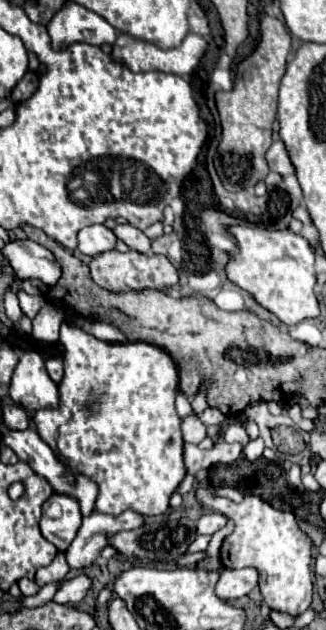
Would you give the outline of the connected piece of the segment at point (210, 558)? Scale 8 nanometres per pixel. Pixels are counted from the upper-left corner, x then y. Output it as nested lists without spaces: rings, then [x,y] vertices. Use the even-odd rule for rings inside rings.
[[[229,521],[223,529],[219,529],[217,533],[213,533],[211,543],[209,543],[209,547],[205,549],[205,559],[201,559],[201,561],[197,563],[197,569],[209,569],[209,571],[217,569],[217,573],[223,571],[223,565],[221,565],[221,561],[219,561],[219,549],[221,549],[223,539],[225,539],[231,531],[233,531],[233,521]]]

